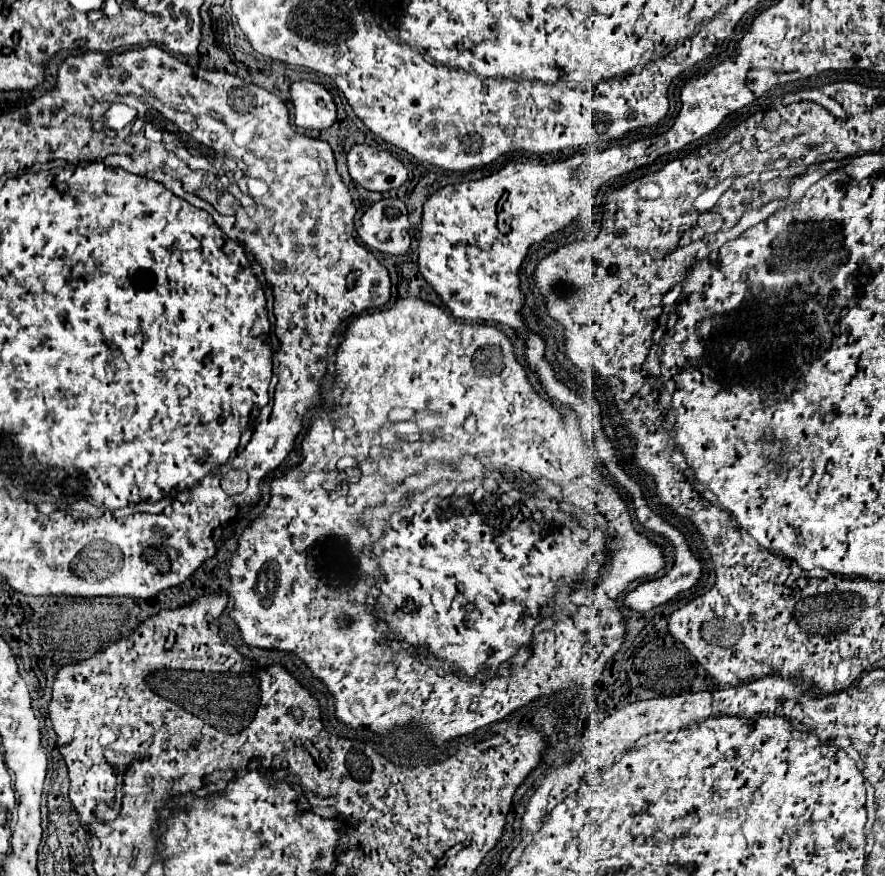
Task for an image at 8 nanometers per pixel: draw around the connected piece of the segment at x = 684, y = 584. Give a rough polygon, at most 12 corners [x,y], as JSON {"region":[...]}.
{"region":[[629,486],[639,524],[673,546],[673,568],[625,594],[629,610],[643,612],[673,600],[701,576],[683,534],[649,524],[639,486]]}

